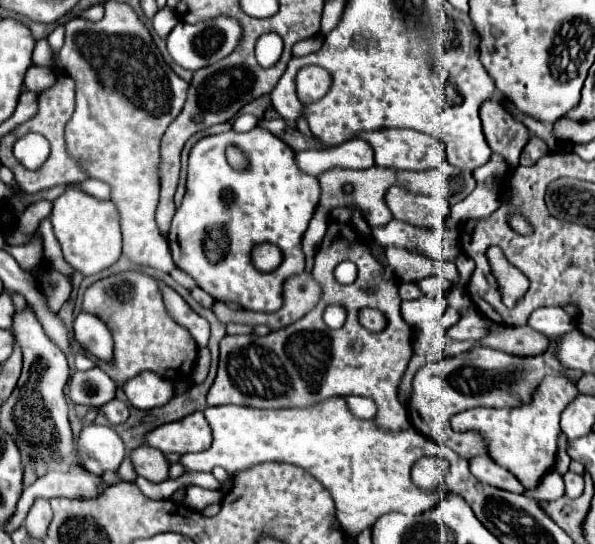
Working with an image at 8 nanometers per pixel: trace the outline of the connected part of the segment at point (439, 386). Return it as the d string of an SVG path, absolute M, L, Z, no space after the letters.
M475 346L469 352L463 352L463 354L457 354L457 356L445 356L441 360L433 362L433 364L427 364L415 374L411 398L409 398L409 404L407 404L409 420L411 420L413 428L417 428L421 434L425 434L427 438L433 438L437 444L441 444L445 448L451 448L453 452L459 452L461 458L486 455L487 448L478 434L475 434L475 432L456 433L451 429L451 416L457 414L457 412L469 410L469 408L477 408L477 406L485 406L485 408L521 406L521 404L531 400L531 392L535 390L537 382L546 375L565 376L563 374L563 364L559 364L559 360L555 358L551 348L543 356L517 358L517 356L509 356L505 352L497 352L497 350L491 350L491 348L485 348L485 346Z

